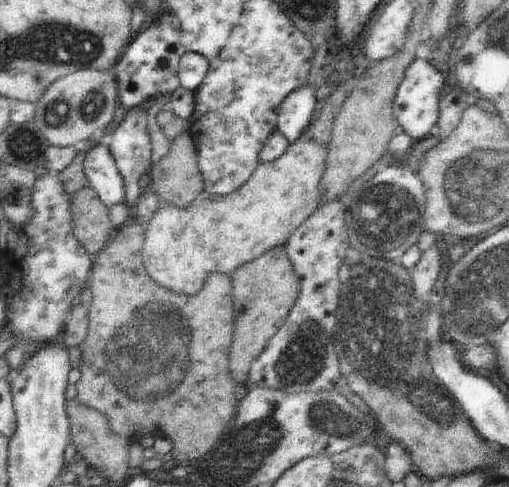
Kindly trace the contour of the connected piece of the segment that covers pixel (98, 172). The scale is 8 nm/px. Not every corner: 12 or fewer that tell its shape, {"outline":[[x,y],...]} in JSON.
{"outline":[[108,140],[86,154],[84,174],[108,207],[125,199],[125,182]]}

